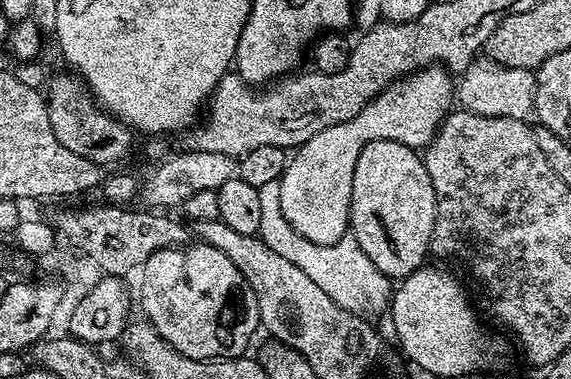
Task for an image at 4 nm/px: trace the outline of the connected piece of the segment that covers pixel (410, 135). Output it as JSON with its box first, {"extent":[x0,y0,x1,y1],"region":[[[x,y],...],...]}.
{"extent":[279,64,453,244],"region":[[[436,64],[426,66],[416,74],[409,74],[399,79],[386,90],[381,91],[353,120],[333,124],[333,128],[325,128],[313,136],[313,140],[305,140],[288,157],[285,172],[279,177],[279,207],[289,220],[292,228],[305,240],[313,240],[313,244],[337,244],[337,240],[348,237],[351,225],[351,204],[349,201],[349,180],[353,176],[353,168],[357,164],[357,156],[361,156],[361,148],[373,140],[393,140],[397,144],[405,144],[411,150],[422,151],[435,138],[443,119],[447,117],[453,106],[453,78],[442,66]]]}

